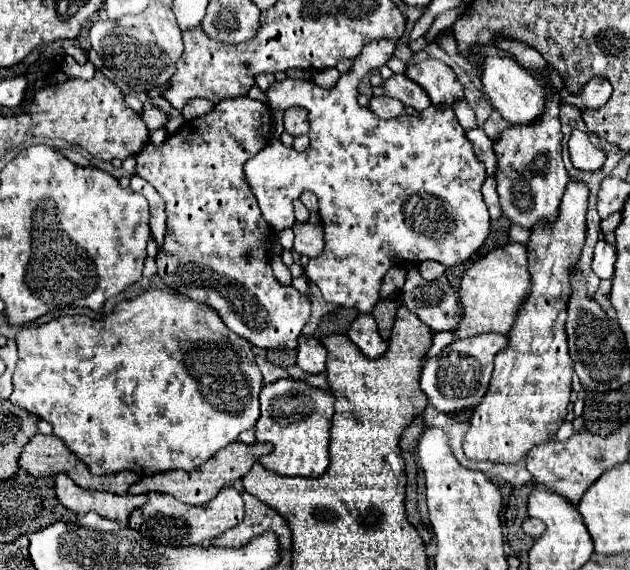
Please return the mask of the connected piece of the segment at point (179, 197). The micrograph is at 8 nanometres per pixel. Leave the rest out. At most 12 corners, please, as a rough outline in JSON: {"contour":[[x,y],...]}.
{"contour":[[220,101],[136,173],[166,203],[158,277],[264,349],[310,301],[276,281],[244,163],[272,109]]}

